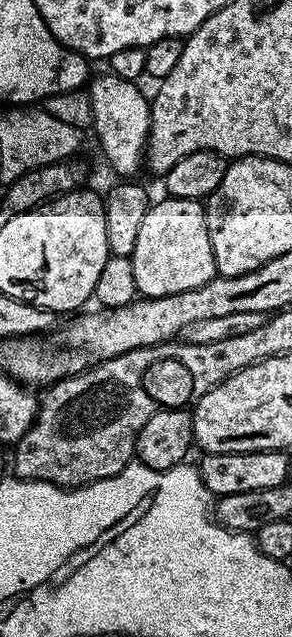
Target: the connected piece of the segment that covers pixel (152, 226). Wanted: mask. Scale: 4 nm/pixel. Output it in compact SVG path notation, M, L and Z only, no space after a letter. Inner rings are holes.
M170 196L164 200L158 205L157 202L150 204L132 255L135 287L145 299L191 291L195 287L203 287L203 283L218 276L204 204Z

